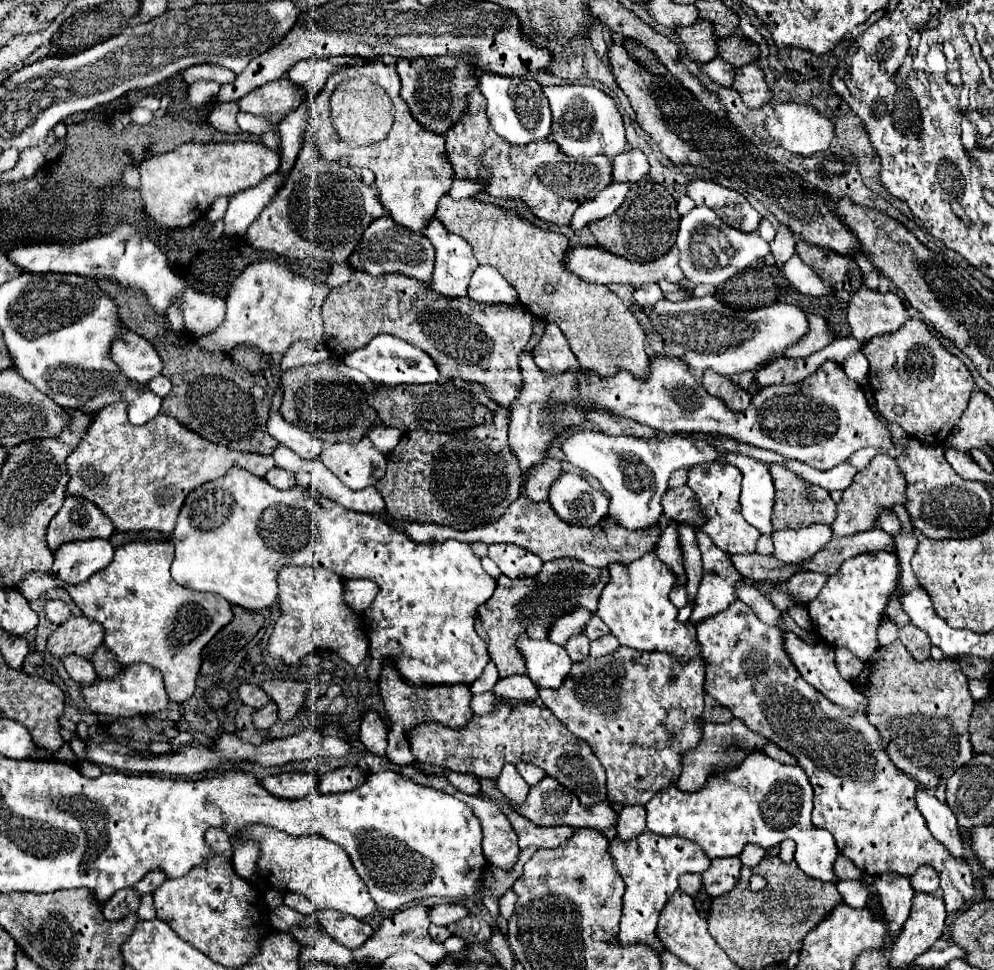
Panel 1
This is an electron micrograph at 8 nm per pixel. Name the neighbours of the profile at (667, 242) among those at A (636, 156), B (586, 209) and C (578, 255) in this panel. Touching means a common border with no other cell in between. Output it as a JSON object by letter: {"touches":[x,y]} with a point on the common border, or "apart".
{"A":{"touches":[640,180]},"B":{"touches":[614,210]},"C":{"touches":[634,261]}}

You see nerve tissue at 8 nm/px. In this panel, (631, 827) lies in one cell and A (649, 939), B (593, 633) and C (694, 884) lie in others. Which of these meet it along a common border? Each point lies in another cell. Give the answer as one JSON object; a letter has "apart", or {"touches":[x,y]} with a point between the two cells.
{"A":{"touches":[632,836]},"B":"apart","C":"apart"}

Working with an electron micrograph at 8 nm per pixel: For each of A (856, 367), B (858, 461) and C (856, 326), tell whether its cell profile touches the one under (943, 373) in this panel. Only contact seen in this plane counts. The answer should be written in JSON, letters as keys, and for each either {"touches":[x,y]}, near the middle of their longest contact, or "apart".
{"A":{"touches":[868,366]},"B":"apart","C":{"touches":[886,333]}}

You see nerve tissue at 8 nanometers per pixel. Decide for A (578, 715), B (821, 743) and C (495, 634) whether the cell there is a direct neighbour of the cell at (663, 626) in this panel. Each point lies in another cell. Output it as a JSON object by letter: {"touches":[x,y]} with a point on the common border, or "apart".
{"A":{"touches":[660,650]},"B":{"touches":[697,641]},"C":{"touches":[602,588]}}

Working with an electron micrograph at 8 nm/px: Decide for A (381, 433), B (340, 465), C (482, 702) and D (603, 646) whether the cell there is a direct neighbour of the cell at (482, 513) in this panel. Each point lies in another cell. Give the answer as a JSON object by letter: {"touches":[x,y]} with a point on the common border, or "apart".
{"A":{"touches":[397,445]},"B":{"touches":[384,472]},"C":"apart","D":"apart"}

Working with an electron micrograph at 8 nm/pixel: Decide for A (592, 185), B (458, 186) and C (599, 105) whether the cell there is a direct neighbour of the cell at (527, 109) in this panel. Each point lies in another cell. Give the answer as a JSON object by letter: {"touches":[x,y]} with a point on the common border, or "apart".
{"A":{"touches":[495,131]},"B":"apart","C":{"touches":[550,111]}}

